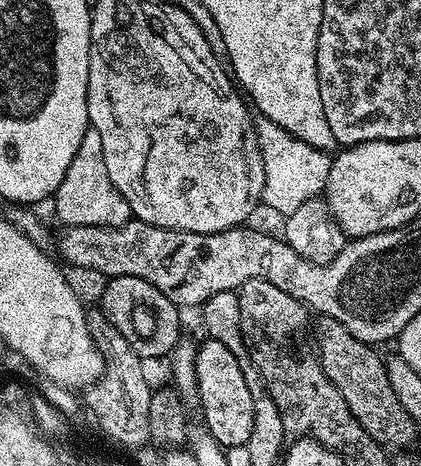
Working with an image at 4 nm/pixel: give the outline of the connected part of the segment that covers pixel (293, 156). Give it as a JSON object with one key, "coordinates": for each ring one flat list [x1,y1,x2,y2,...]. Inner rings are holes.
{"coordinates":[[254,111,251,121,258,136,258,146,265,166,266,185,263,187,262,203,265,208,267,206,279,213,280,217,286,218,326,189,332,155,324,149,301,142,263,112]]}

